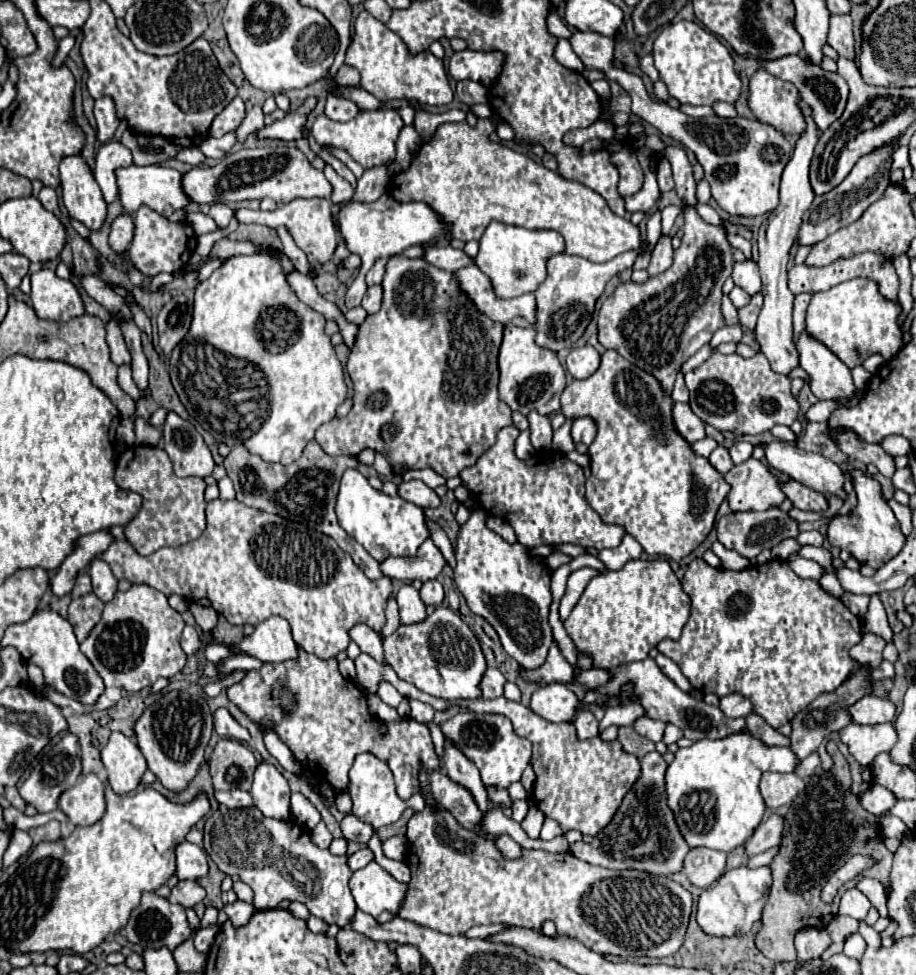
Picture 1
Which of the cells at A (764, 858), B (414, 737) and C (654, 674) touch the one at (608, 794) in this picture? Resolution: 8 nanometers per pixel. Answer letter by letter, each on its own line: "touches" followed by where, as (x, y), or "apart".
A: apart
B: touches (359, 686)
C: apart

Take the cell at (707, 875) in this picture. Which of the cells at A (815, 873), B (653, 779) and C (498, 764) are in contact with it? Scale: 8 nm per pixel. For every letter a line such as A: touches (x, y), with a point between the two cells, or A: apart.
A: apart
B: touches (684, 858)
C: apart

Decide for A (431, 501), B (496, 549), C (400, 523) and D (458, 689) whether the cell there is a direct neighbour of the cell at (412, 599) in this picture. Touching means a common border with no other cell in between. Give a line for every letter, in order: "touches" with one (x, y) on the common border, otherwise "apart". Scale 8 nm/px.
A: apart
B: apart
C: apart
D: touches (416, 622)

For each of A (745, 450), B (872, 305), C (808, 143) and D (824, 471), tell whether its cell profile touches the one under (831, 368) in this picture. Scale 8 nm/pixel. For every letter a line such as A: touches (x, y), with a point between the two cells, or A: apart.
A: apart
B: touches (829, 349)
C: touches (798, 354)
D: apart

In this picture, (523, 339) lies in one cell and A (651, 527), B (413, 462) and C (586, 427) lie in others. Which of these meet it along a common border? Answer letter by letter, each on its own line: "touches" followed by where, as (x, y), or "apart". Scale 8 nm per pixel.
A: touches (560, 398)
B: touches (498, 373)
C: apart

